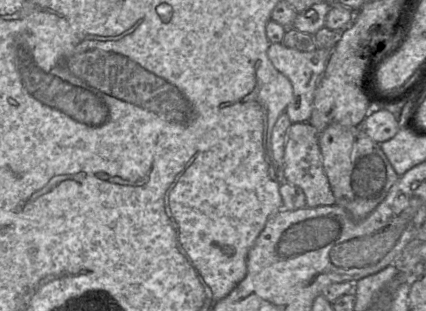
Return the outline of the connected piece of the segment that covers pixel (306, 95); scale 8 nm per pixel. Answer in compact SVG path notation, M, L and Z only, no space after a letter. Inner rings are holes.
M271 43L267 55L273 66L292 84L293 98L285 109L291 123L309 122L312 110L313 100L316 88L326 69L328 59L332 50L316 48L311 52L302 52L296 49L288 48L282 43Z

